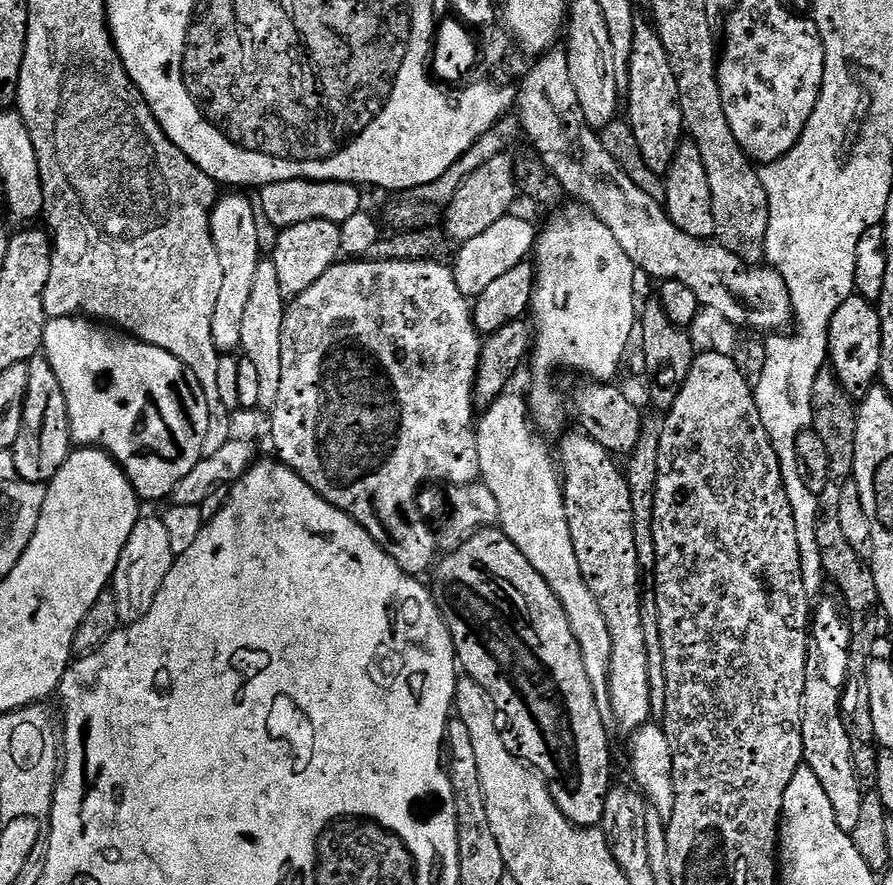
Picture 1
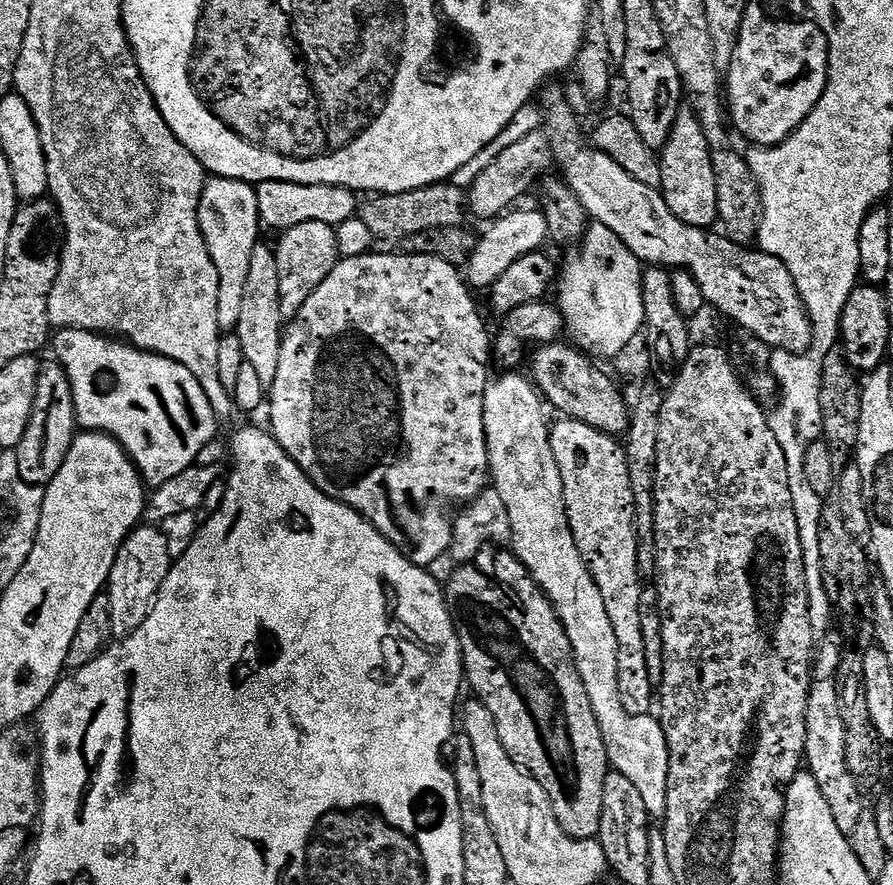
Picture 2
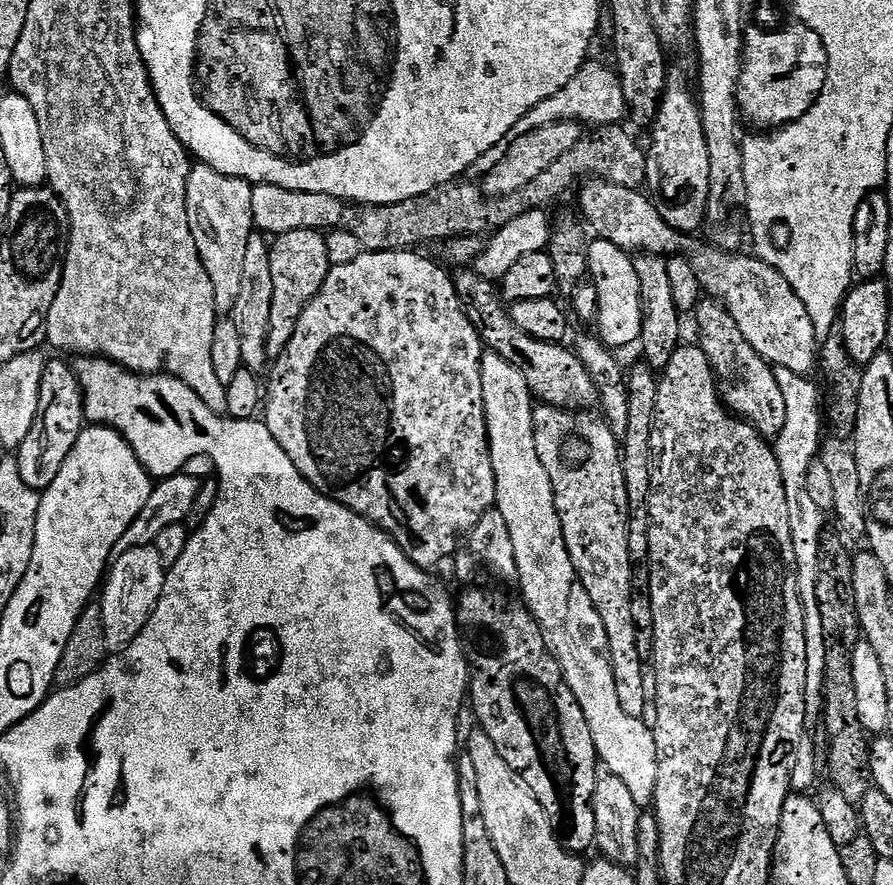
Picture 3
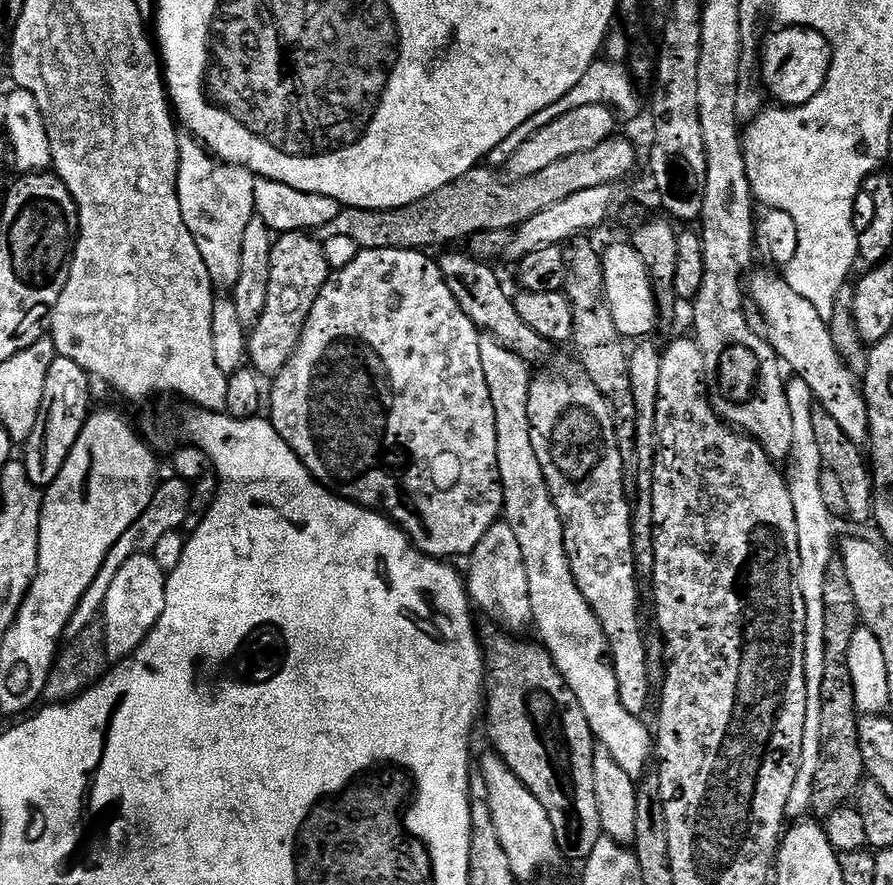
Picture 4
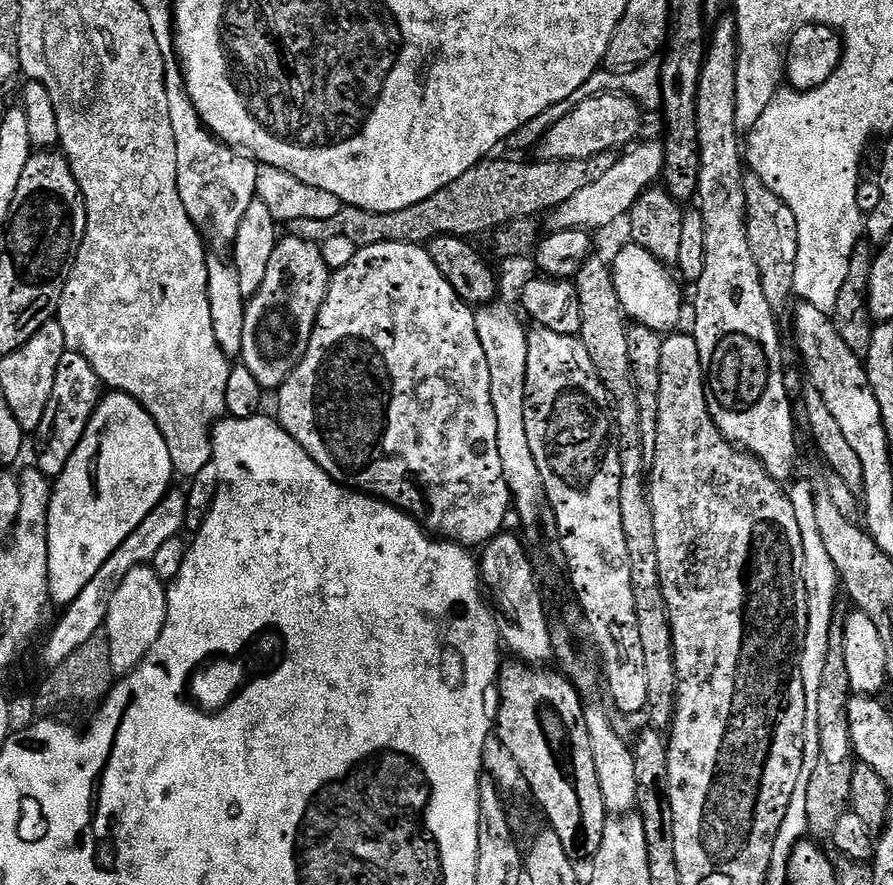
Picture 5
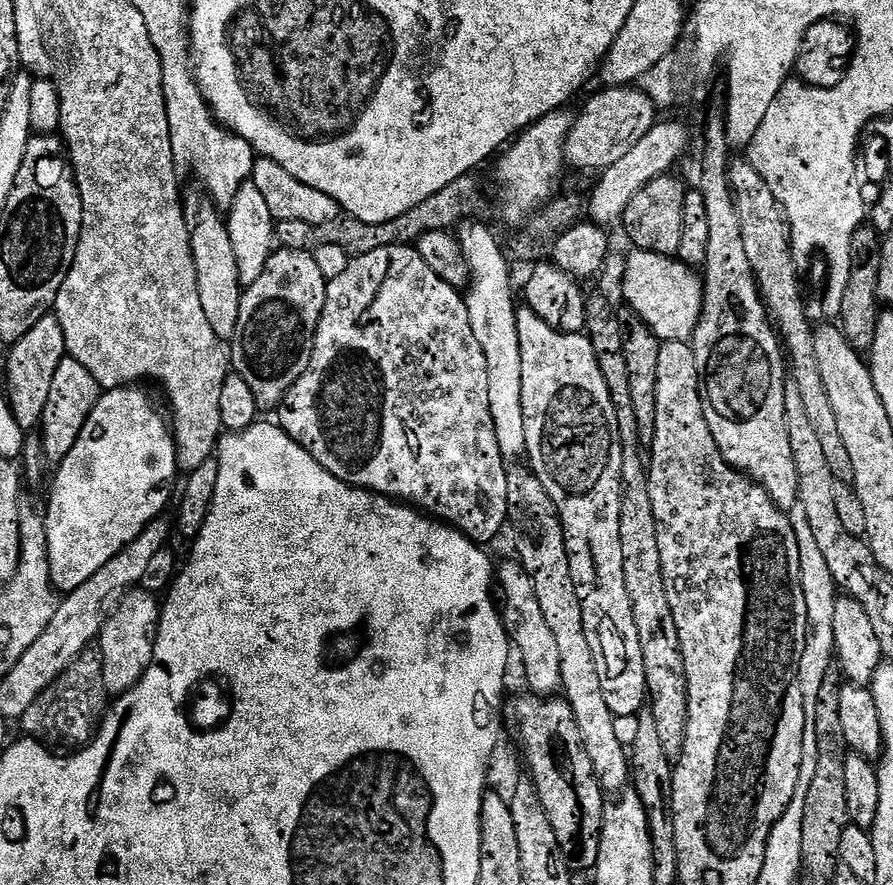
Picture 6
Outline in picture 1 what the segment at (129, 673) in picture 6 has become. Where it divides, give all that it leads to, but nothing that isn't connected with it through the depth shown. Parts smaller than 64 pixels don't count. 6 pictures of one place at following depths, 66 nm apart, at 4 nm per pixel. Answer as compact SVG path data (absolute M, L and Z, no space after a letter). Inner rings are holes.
M141 515L140 521L130 530L130 538L122 550L122 558L118 558L116 573L112 576L110 591L116 600L117 618L121 625L139 624L140 619L148 613L158 590L162 590L162 582L166 582L166 574L170 574L170 566L174 557L170 550L170 537L166 535L166 526L159 515Z

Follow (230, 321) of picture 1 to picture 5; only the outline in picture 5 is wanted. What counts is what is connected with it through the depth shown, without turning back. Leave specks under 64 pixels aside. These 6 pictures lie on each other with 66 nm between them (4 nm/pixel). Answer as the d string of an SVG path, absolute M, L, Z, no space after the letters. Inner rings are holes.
M169 67L164 74L164 81L168 87L168 101L170 102L170 126L174 126L174 146L178 146L178 194L182 198L182 206L197 228L206 233L207 239L216 244L230 246L236 241L238 225L243 215L250 208L250 202L257 199L256 183L260 168L251 155L227 144L221 144L200 120L195 107L182 83L182 72L179 67Z

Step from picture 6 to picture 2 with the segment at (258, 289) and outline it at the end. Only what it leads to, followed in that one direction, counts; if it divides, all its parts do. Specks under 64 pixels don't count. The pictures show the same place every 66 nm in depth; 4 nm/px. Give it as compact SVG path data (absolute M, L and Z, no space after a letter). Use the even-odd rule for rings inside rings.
M302 222L302 226L283 229L281 238L274 244L278 262L278 298L280 299L280 316L291 322L298 310L306 306L306 298L326 282L326 278L338 263L336 250L336 229L326 222Z

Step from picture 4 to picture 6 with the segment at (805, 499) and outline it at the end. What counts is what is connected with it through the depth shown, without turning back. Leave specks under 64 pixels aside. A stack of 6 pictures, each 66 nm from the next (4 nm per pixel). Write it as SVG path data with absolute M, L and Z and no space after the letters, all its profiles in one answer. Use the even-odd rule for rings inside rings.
M799 506L791 509L790 519L794 526L794 534L798 538L798 558L800 559L800 581L806 598L808 611L808 637L804 648L800 652L801 677L816 676L823 678L833 669L836 656L836 643L834 642L834 601L838 596L838 585L832 579L830 566L826 566L826 557L814 539L814 530L810 530L810 521L806 519L806 510Z

